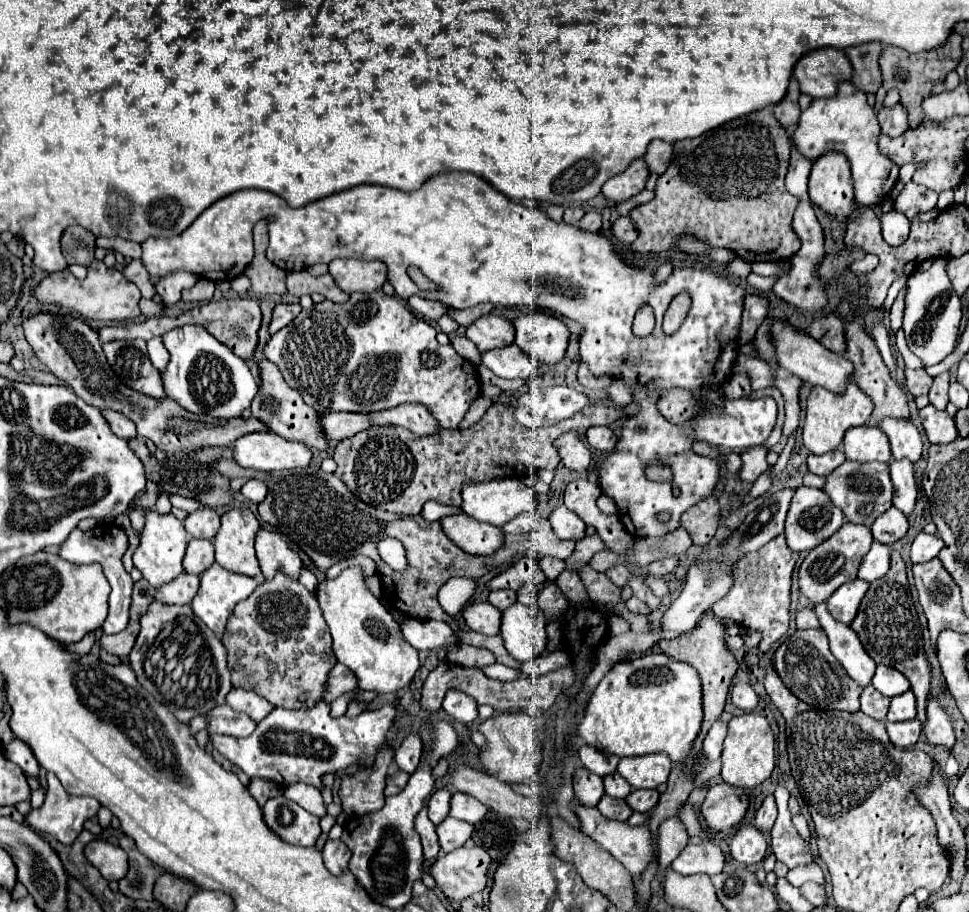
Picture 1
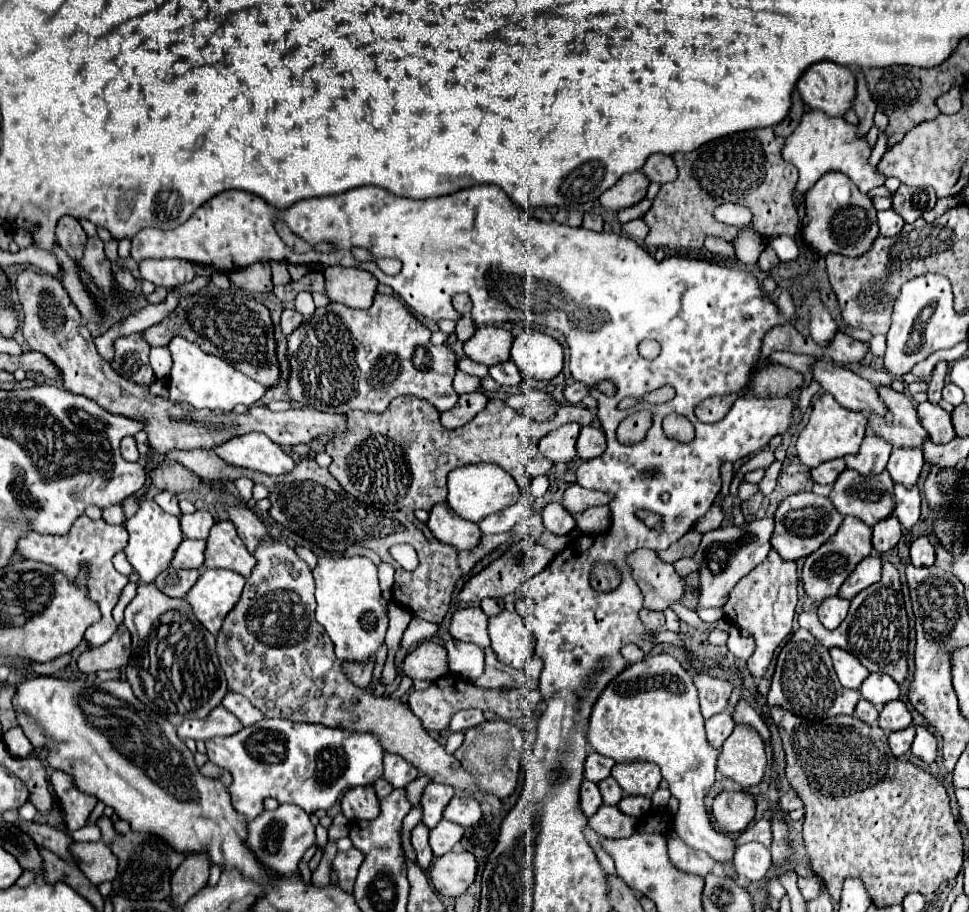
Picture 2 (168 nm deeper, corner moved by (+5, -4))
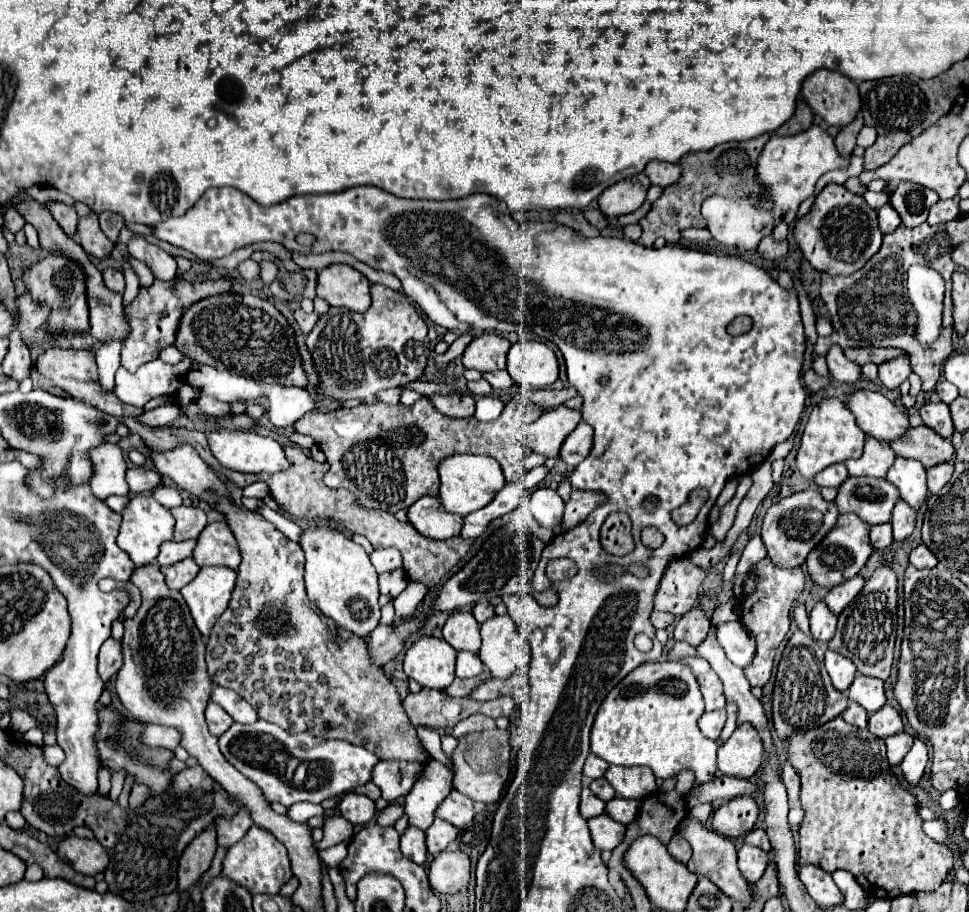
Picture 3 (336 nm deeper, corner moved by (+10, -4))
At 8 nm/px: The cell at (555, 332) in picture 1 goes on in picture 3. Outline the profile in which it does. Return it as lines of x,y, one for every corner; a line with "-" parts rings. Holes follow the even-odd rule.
520,339
510,347
506,369
520,389
544,389
558,379
554,351
532,339

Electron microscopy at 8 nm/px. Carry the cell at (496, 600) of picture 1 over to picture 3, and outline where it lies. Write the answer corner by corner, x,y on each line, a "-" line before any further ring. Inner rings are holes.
480,601
480,603
476,603
476,605
474,605
472,615
476,617
476,621
478,621
478,623
484,623
486,619
494,617
494,607
492,607
488,601

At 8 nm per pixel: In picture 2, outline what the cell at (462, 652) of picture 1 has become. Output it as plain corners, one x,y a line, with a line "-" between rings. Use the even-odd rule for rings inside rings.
485,649
485,673
481,677
477,677
475,685
483,687
483,689
489,689
489,687
497,689
497,687
505,687
505,685
521,687
521,685
525,685
525,673
499,663
495,653
491,649

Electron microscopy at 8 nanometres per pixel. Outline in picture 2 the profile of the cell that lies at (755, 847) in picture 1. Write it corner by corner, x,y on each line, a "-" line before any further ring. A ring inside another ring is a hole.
745,843
737,847
733,865
735,865
737,875
747,877
749,881
757,883
767,875
771,867
771,853
761,843

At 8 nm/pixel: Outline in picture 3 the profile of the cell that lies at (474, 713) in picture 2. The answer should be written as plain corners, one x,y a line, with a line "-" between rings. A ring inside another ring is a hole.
474,713
466,719
462,719
454,729
452,729
452,735
454,737
462,737
470,731
480,731
480,729
494,729
494,719
482,715
482,713

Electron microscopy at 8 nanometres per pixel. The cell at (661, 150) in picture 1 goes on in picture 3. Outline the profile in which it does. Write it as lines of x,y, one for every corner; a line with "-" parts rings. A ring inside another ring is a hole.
650,161
644,169
652,185
668,187
680,177
680,165
678,163
664,163
664,161

